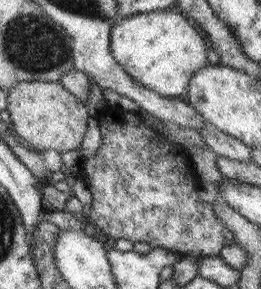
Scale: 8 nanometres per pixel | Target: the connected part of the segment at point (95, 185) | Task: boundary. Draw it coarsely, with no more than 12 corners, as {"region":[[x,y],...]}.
{"region":[[106,105],[83,162],[90,221],[194,258],[234,234],[186,148]]}

